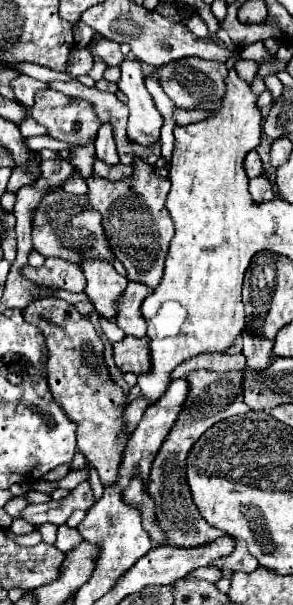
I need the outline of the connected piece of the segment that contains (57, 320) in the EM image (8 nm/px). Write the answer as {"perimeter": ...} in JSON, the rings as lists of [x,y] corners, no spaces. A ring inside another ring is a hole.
{"perimeter":[[[40,298],[40,300],[32,302],[28,308],[24,308],[22,312],[24,312],[24,320],[38,326],[46,336],[48,384],[50,384],[50,390],[52,390],[52,396],[56,398],[56,402],[78,424],[78,432],[76,432],[78,434],[78,450],[96,468],[102,484],[112,486],[118,480],[122,450],[126,448],[126,442],[128,442],[128,436],[124,432],[126,422],[122,418],[128,394],[110,378],[110,372],[108,372],[106,362],[104,362],[104,344],[102,344],[96,328],[72,304],[58,300],[58,298]]]}

